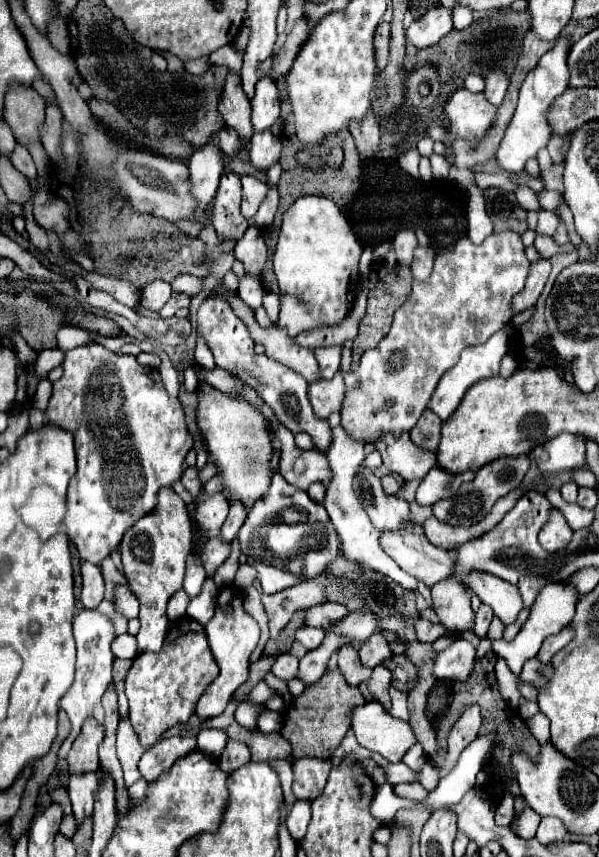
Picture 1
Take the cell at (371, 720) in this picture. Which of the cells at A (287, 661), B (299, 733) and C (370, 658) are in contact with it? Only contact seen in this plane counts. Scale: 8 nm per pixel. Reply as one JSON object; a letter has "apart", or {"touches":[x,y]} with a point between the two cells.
{"A":"apart","B":{"touches":[349,714]},"C":"apart"}

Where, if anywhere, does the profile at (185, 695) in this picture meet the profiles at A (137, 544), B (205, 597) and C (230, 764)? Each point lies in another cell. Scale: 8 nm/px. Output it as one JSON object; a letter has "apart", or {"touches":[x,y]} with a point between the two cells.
{"A":{"touches":[150,651]},"B":{"touches":[195,619]},"C":"apart"}

